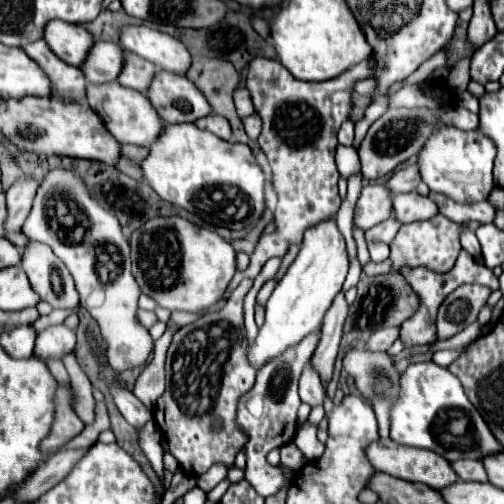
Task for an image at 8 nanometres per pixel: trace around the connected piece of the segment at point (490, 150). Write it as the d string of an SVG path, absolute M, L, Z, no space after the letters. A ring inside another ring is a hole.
M435 121L433 133L421 147L417 155L417 167L421 181L437 193L449 195L453 201L473 203L483 201L493 191L493 161L497 157L497 147L493 145L493 139L485 137L481 129L473 131L459 131L443 121Z

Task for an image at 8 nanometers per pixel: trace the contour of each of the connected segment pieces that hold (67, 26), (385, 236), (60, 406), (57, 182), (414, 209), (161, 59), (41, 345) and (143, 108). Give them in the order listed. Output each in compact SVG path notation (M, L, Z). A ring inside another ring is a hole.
M55 19L45 27L45 41L49 49L65 63L81 67L89 55L89 47L95 43L95 37L81 25Z
M389 217L387 221L383 221L383 223L379 223L379 225L371 227L371 229L367 229L367 231L365 231L365 241L367 241L367 243L371 243L371 241L391 243L393 237L397 235L397 231L399 231L399 223Z
M57 389L57 411L55 411L55 423L51 435L41 443L41 449L57 451L61 445L65 445L69 439L77 437L83 431L81 419L75 415L71 407L71 389Z
M55 167L49 171L49 177L45 177L45 181L37 189L33 209L27 221L23 223L23 233L33 241L41 241L49 245L53 253L71 271L75 279L75 287L81 297L81 305L95 317L95 321L101 327L101 337L107 343L107 355L109 355L109 363L113 365L113 369L123 373L125 369L141 367L149 359L149 353L153 349L153 339L149 337L147 329L135 317L137 299L141 291L131 273L131 247L121 231L117 217L109 215L109 211L103 209L97 199L93 199L85 181L81 179L77 171L65 169L65 167ZM57 193L63 193L67 199L73 199L85 211L91 223L81 243L59 241L57 233L47 223L47 213L45 213L47 199Z
M417 191L399 193L393 197L393 217L401 225L431 219L433 215L437 215L437 207L429 197L421 197Z
M146 25L121 27L119 43L125 51L151 61L161 71L185 73L191 65L191 55L179 39Z
M53 325L37 335L33 355L37 355L43 361L51 361L51 359L61 361L73 349L75 349L75 333L65 325Z
M117 81L107 83L107 85L89 85L87 87L87 99L89 99L91 109L99 113L105 127L113 133L113 137L119 143L133 143L133 145L149 147L163 133L165 121L161 121L157 109L153 109L153 103L145 95L141 95L133 89L121 87Z

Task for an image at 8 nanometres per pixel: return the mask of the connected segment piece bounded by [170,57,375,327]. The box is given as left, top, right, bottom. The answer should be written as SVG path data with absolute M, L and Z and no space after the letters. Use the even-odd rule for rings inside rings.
M255 57L249 63L247 73L247 89L253 99L255 113L263 121L263 129L259 135L259 145L263 153L267 155L267 161L273 171L273 187L279 195L279 203L275 209L275 223L277 229L271 235L263 235L259 239L259 245L255 247L255 253L251 255L251 265L247 271L237 271L234 275L224 298L201 313L177 313L171 314L171 321L177 327L183 327L195 322L207 312L220 311L226 304L231 292L239 285L243 278L255 279L259 269L265 265L271 257L285 257L289 251L289 245L301 245L305 229L317 225L329 215L335 215L341 205L341 197L337 191L337 179L339 171L335 165L335 147L337 147L337 131L341 123L349 117L351 111L351 91L353 81L369 77L373 59L365 59L359 65L353 65L345 73L321 81L321 83L307 83L295 79L279 61Z

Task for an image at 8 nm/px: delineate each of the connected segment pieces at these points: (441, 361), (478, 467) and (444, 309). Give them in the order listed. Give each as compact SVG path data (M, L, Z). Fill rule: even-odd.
M467 345L459 347L459 349L443 349L443 351L437 351L433 353L433 363L441 365L441 367L449 367L453 361L457 361L461 357L461 353L467 349Z
M461 459L461 461L455 461L451 463L455 473L463 479L463 481L479 481L479 483L485 483L489 481L487 479L487 473L485 473L485 467L481 461L467 461L467 459Z
M461 285L439 307L437 313L437 339L449 339L469 327L481 307L487 303L491 291L483 285Z

